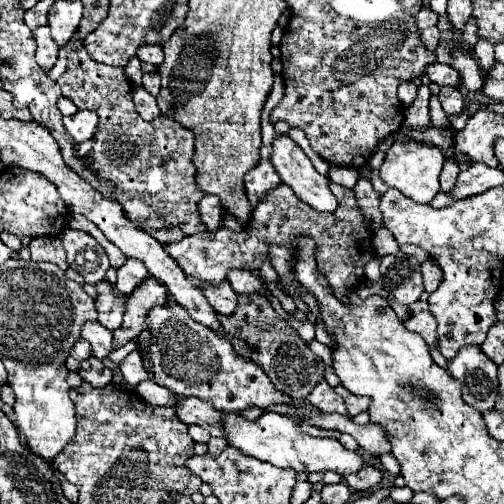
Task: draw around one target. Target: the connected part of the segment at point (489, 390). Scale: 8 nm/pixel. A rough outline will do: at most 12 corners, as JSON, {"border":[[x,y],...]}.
{"border":[[480,346],[460,348],[448,362],[464,400],[492,410],[498,366]]}

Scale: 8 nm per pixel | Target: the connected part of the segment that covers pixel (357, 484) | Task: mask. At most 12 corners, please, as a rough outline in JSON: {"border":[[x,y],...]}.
{"border":[[370,464],[344,480],[352,490],[378,486],[382,472]]}

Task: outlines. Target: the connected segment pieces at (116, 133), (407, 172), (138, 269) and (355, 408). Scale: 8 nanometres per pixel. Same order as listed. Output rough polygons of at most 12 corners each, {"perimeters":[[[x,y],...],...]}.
{"perimeters":[[[70,54],[90,168],[134,222],[204,232],[194,136],[140,120],[124,68]],[[396,140],[378,174],[410,200],[440,192],[444,154]],[[128,258],[118,268],[116,288],[132,294],[148,278],[140,260]],[[342,384],[334,390],[344,398],[348,414],[364,412],[368,398],[348,392]]]}

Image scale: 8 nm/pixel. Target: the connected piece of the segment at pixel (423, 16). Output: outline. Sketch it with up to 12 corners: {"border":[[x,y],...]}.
{"border":[[424,6],[416,14],[418,30],[436,26],[436,12]]}

